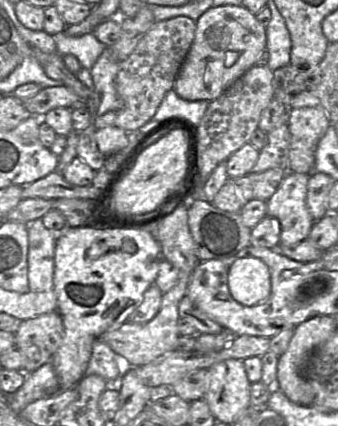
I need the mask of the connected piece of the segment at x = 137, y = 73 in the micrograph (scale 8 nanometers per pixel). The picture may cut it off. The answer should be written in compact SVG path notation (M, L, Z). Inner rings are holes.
M186 16L156 22L138 42L131 54L119 64L116 90L123 107L116 111L115 126L132 132L150 121L176 77L195 36L196 21Z

